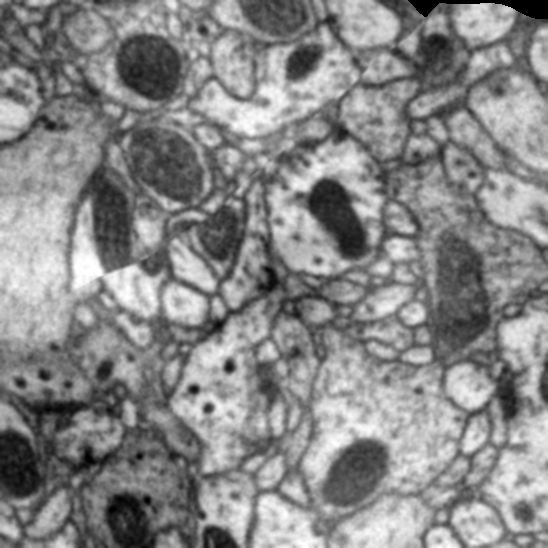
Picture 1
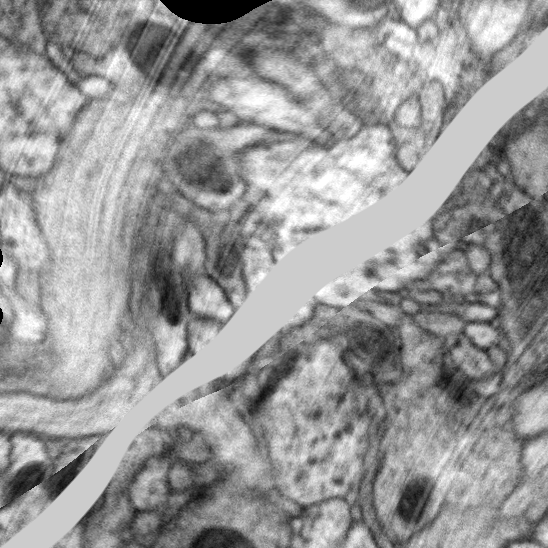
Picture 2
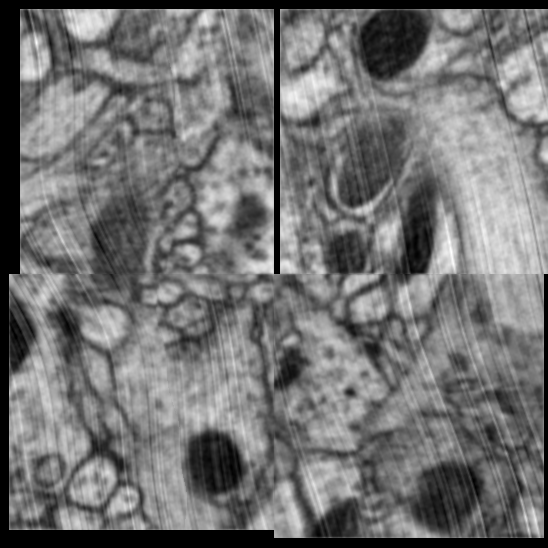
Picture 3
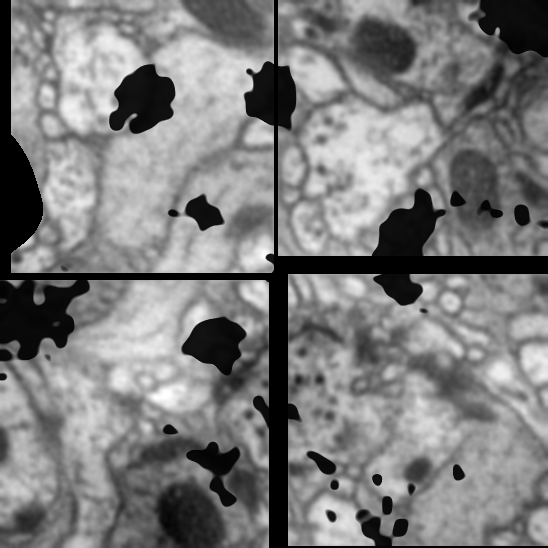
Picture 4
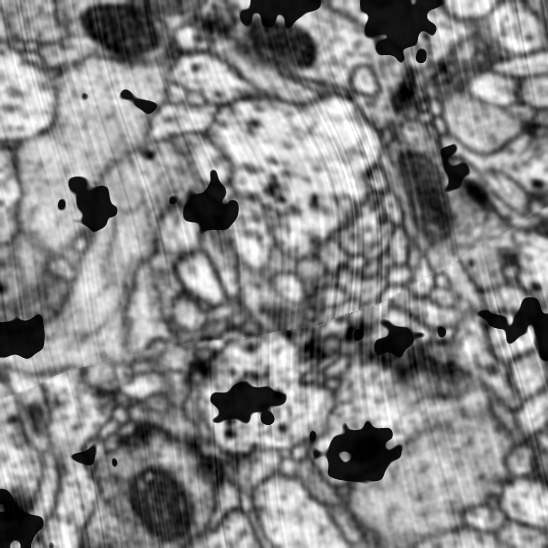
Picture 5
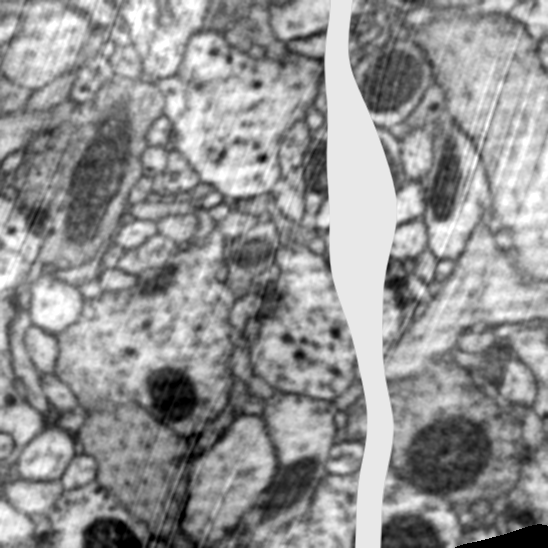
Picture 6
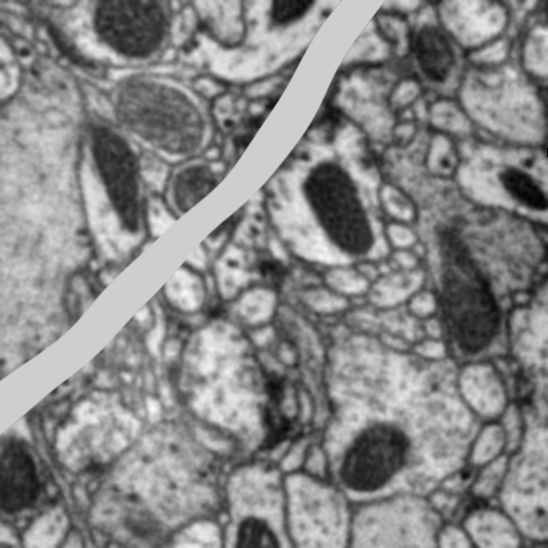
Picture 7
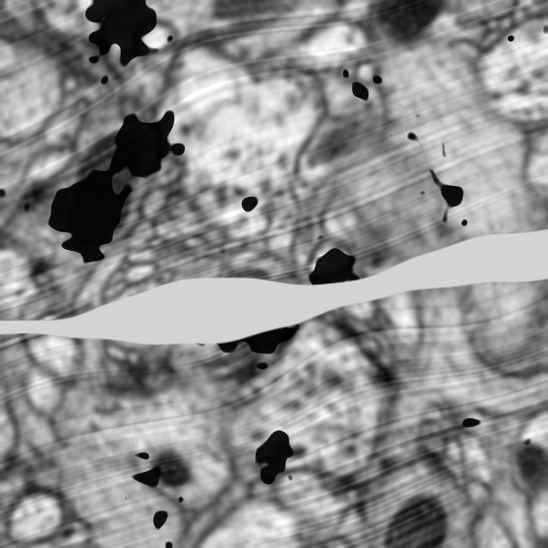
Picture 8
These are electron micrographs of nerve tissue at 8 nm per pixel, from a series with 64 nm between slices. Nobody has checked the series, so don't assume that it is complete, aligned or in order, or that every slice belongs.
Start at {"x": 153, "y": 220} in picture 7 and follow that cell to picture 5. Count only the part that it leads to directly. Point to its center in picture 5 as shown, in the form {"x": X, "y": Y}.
{"x": 195, "y": 273}

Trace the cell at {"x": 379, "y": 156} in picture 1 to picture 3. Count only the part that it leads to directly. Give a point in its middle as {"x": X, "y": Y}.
{"x": 192, "y": 119}

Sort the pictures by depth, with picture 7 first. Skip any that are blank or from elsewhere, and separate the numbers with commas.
7, 1, 3, 6, 2, 8, 5, 4

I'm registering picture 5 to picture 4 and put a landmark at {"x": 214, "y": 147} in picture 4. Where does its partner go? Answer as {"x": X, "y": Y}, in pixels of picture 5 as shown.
{"x": 127, "y": 142}

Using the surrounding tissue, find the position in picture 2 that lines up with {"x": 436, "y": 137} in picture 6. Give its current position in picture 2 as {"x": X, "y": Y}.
{"x": 165, "y": 227}

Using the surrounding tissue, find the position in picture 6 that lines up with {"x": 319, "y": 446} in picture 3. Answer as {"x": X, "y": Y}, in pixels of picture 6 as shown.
{"x": 295, "y": 386}

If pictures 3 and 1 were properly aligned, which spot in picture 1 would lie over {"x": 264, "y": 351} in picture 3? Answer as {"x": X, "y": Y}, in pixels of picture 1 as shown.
{"x": 310, "y": 373}

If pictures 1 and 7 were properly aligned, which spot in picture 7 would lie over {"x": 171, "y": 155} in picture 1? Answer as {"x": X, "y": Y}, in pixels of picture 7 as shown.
{"x": 167, "y": 112}

